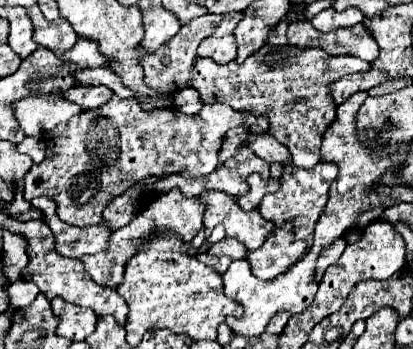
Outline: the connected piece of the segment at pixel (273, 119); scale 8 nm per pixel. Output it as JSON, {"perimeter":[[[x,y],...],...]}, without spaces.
{"perimeter":[[[265,43],[243,65],[237,61],[217,65],[211,59],[197,59],[189,85],[199,91],[203,103],[225,103],[241,113],[267,117],[269,133],[281,143],[287,143],[293,165],[299,169],[311,169],[321,161],[321,139],[327,125],[335,119],[337,105],[333,103],[329,85],[349,73],[367,71],[367,67],[367,61],[349,55],[331,59],[331,55],[319,49],[295,51],[291,45],[267,47]]]}

